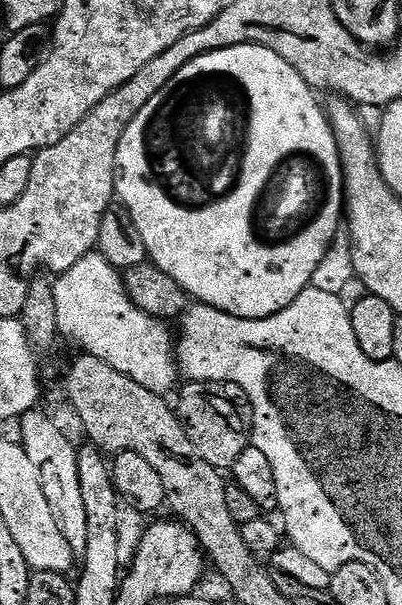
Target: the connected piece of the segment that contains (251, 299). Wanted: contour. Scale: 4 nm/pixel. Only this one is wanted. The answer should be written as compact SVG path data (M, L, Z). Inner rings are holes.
M255 41L241 42L235 46L225 46L219 50L201 54L193 58L188 64L184 64L184 68L180 68L180 72L176 72L172 76L172 80L168 80L168 84L164 84L164 88L160 88L160 92L156 92L156 96L152 96L152 100L148 100L148 104L144 104L144 108L140 108L138 115L128 124L124 136L120 136L120 144L116 152L116 160L118 161L117 197L120 199L121 205L127 206L132 212L132 216L144 236L144 244L146 245L146 253L149 261L159 266L164 272L168 272L168 276L172 276L177 280L191 299L197 300L199 303L207 306L212 306L215 310L223 310L229 314L234 314L238 318L267 318L276 312L280 312L284 308L288 308L288 304L292 304L292 300L296 300L296 296L300 296L300 292L304 292L306 287L311 285L316 268L320 267L321 260L324 259L325 253L328 252L329 246L336 236L338 226L343 225L344 222L342 157L338 151L338 141L334 135L334 127L331 126L327 111L324 109L324 106L318 103L317 97L319 98L319 95L316 93L314 87L306 83L305 76L290 63L289 58L279 54L277 50L265 44L259 44ZM216 108L222 108L222 110L228 112L228 122L226 122L226 128L224 128L222 136L220 136L218 140L212 140L212 138L208 136L208 118L212 116L212 112L214 112Z

